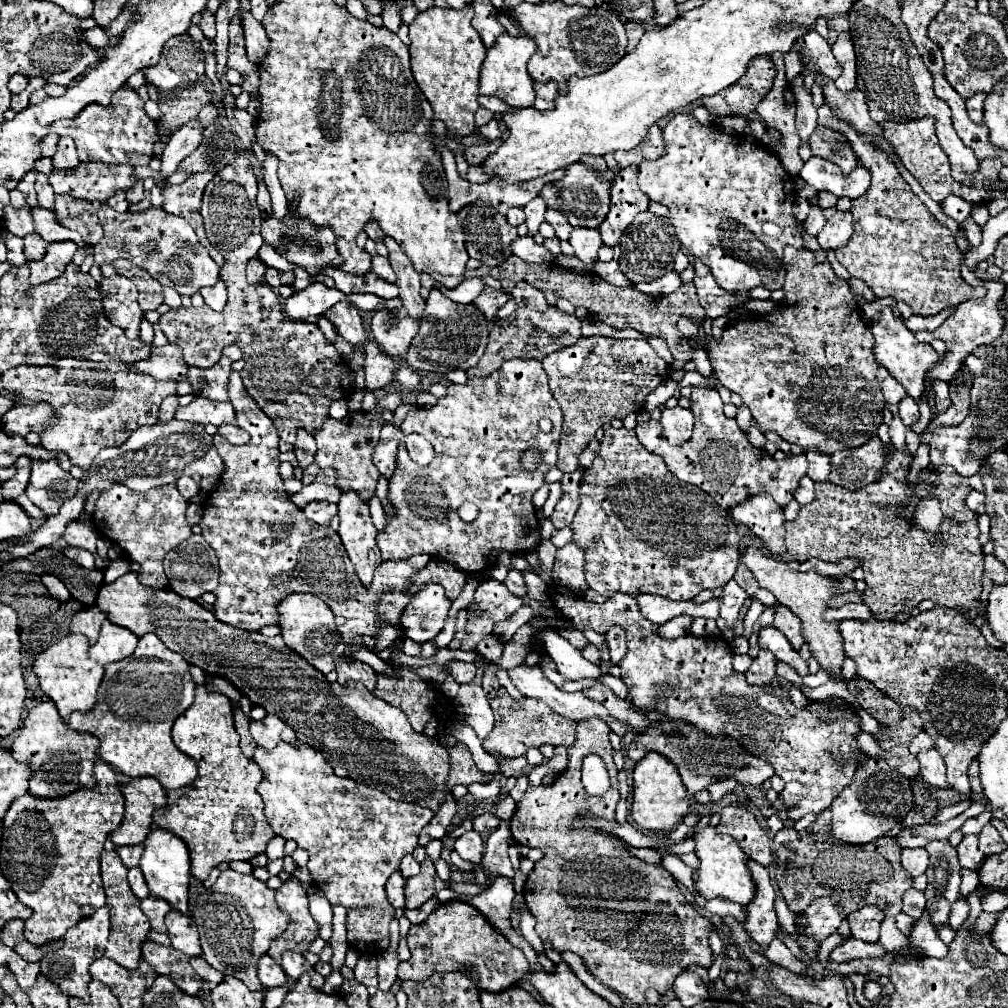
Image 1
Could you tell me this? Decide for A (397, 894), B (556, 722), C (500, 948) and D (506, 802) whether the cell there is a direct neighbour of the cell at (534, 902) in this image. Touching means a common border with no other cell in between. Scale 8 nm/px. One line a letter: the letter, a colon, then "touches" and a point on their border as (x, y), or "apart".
A: apart
B: touches (575, 734)
C: apart
D: touches (514, 811)

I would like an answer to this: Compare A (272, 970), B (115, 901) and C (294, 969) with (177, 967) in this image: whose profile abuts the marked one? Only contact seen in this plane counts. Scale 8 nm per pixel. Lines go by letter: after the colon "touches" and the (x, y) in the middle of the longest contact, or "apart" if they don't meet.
A: apart
B: touches (141, 948)
C: apart

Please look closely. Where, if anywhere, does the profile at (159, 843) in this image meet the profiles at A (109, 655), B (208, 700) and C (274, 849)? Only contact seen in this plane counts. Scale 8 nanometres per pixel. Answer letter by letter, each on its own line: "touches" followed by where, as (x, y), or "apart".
A: apart
B: touches (184, 844)
C: apart

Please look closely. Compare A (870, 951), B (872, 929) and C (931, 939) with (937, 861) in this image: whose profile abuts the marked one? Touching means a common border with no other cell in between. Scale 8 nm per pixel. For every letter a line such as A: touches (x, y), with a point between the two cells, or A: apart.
A: apart
B: apart
C: touches (931, 920)

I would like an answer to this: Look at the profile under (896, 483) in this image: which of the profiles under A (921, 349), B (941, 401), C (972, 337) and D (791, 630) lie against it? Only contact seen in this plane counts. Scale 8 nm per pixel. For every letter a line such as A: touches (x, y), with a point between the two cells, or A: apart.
A: apart
B: apart
C: apart
D: apart

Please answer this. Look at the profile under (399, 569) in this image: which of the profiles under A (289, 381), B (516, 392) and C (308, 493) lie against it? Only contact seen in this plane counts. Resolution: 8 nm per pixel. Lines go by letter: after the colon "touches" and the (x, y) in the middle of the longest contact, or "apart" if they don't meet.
A: touches (258, 406)
B: touches (410, 556)
C: touches (293, 503)

